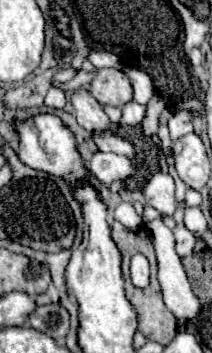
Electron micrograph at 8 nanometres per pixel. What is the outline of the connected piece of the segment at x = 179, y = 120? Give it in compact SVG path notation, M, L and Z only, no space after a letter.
M176 111L168 121L168 129L170 129L170 139L172 141L192 133L192 117L190 117L190 113L188 111Z

